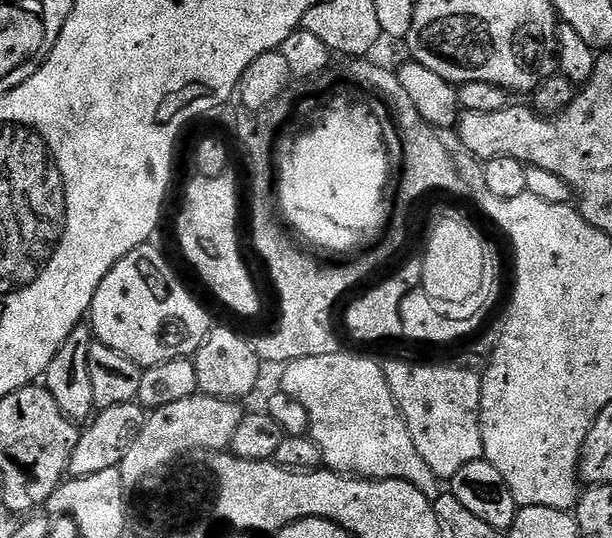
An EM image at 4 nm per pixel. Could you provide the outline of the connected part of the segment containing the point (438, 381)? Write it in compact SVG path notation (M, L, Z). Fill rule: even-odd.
M383 363L386 384L390 384L390 392L406 420L406 428L410 428L410 440L414 440L414 448L418 448L418 456L426 460L430 472L441 480L451 480L465 464L484 457L480 427L481 375L461 366Z

